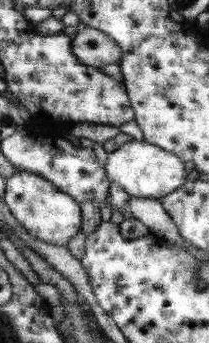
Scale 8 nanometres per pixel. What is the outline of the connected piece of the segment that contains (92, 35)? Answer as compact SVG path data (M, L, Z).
M80 24L70 39L70 52L78 64L98 69L104 64L118 63L121 50L103 32Z

